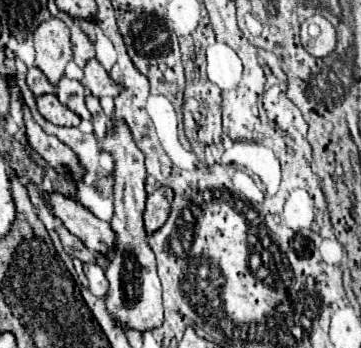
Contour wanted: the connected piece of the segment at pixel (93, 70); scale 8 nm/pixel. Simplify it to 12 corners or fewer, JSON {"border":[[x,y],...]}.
{"border":[[97,59],[83,67],[85,87],[95,97],[115,97],[113,83]]}

